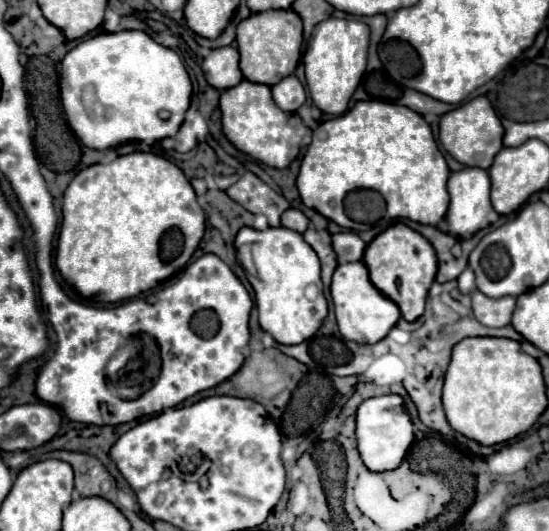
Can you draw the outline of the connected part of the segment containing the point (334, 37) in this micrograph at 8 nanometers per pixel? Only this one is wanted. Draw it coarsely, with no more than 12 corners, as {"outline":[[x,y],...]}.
{"outline":[[319,23],[303,55],[313,103],[349,107],[367,65],[369,27]]}

